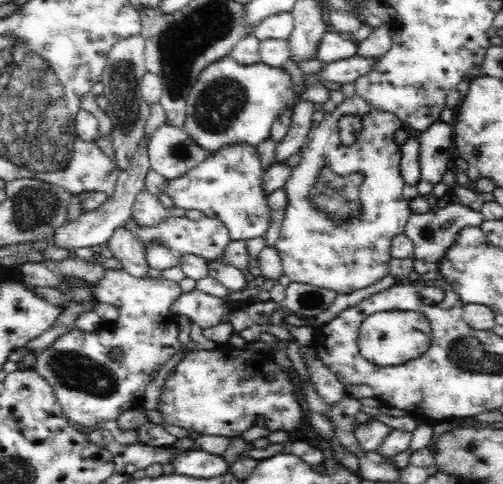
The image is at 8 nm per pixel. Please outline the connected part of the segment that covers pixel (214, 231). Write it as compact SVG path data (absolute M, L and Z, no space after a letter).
M168 216L158 225L147 228L138 226L138 224L130 218L124 226L126 229L129 229L143 244L157 241L166 247L169 247L180 256L184 253L190 253L208 261L214 261L217 258L220 258L222 256L222 251L224 251L227 245L232 241L227 227L222 223L222 221L217 219L217 217L204 216L197 220L190 220L185 216Z

